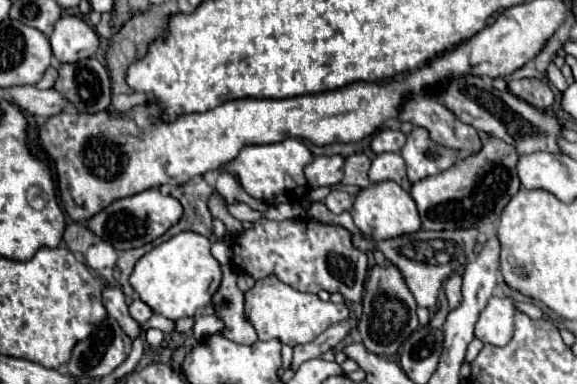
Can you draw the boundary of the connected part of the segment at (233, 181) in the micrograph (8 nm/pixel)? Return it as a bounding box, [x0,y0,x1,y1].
[215,172,267,212]

